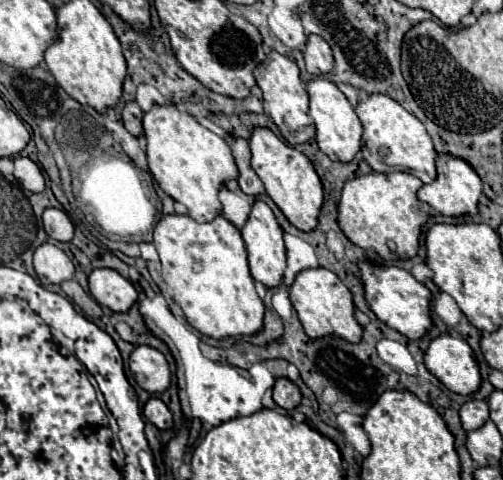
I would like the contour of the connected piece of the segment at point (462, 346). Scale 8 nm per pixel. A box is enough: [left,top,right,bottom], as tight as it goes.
[425,335,481,395]

